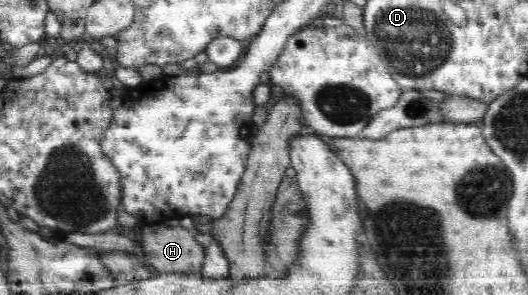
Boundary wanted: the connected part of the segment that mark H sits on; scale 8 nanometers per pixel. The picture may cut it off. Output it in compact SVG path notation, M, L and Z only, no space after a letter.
M142 226L138 240L152 273L199 274L204 265L205 248L196 242L195 233L182 226Z

